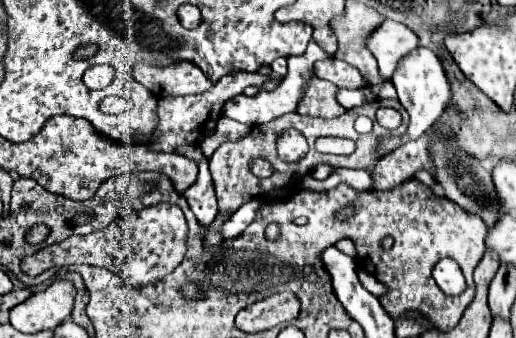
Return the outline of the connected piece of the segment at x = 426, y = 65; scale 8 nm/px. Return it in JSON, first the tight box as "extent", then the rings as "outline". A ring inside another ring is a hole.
{"extent":[383,47,451,155],"outline":[[[417,47],[415,51],[411,51],[407,57],[403,57],[393,73],[393,85],[397,89],[397,99],[401,101],[401,105],[407,109],[411,121],[409,121],[409,129],[407,135],[403,135],[401,139],[391,139],[385,143],[383,153],[389,155],[391,151],[395,151],[397,147],[401,147],[403,143],[417,139],[419,135],[423,135],[427,129],[433,127],[433,123],[445,113],[445,107],[449,107],[449,99],[451,99],[451,85],[449,79],[445,75],[443,63],[441,59],[427,47]]]}

